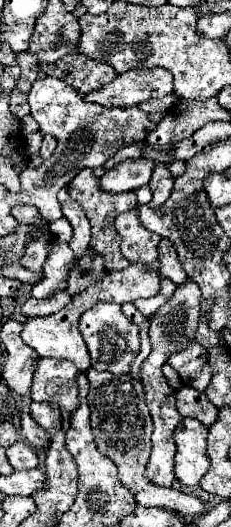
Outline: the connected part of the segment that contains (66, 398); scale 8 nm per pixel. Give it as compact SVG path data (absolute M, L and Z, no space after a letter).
M42 358L34 372L30 398L34 402L56 402L66 410L78 406L76 392L78 368L70 360Z

